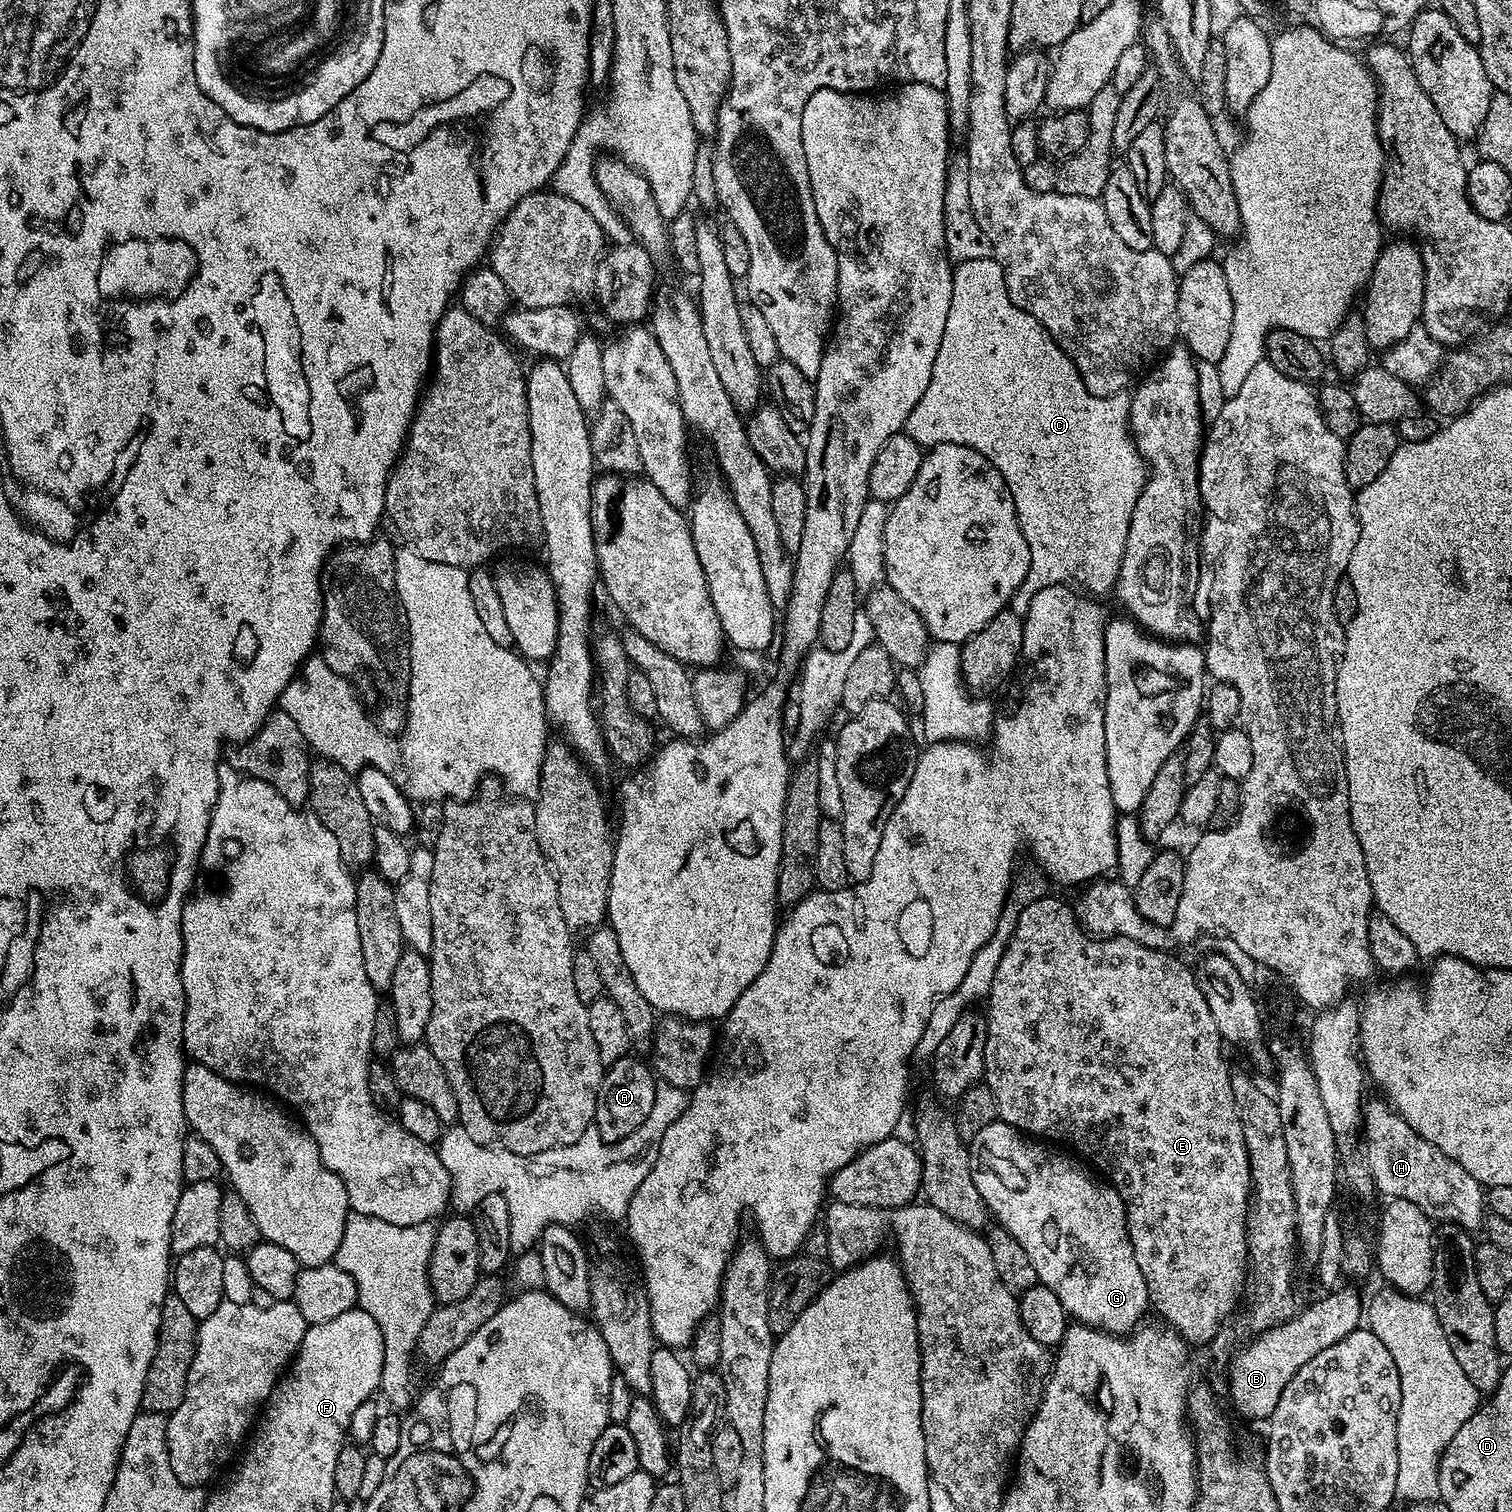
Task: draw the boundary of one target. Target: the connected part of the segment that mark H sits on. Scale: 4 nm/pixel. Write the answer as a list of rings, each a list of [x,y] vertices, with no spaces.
[[[1383,1098],[1369,1099],[1363,1110],[1362,1147],[1372,1171],[1372,1181],[1377,1193],[1381,1192],[1384,1198],[1414,1202],[1414,1206],[1418,1206],[1422,1211],[1427,1212],[1436,1222],[1457,1224],[1466,1230],[1476,1230],[1479,1224],[1481,1227],[1485,1223],[1485,1189],[1470,1174],[1466,1174],[1466,1170],[1462,1170],[1462,1166],[1458,1166],[1458,1162],[1454,1162],[1454,1158],[1450,1158],[1438,1146],[1434,1146],[1426,1138],[1418,1135],[1410,1122],[1403,1120],[1390,1107],[1387,1100]]]

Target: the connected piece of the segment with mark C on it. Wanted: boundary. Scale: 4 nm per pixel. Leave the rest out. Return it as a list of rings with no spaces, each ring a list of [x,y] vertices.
[[[993,257],[979,258],[953,267],[952,301],[950,302],[950,315],[946,317],[946,330],[942,334],[942,346],[938,346],[938,358],[934,358],[930,386],[926,386],[926,394],[918,398],[918,406],[910,410],[910,418],[904,423],[904,432],[925,450],[933,448],[935,444],[957,444],[978,450],[978,454],[982,454],[982,458],[989,460],[1002,474],[1014,498],[1022,538],[1026,538],[1026,546],[1030,546],[1030,570],[1026,570],[1026,578],[1022,586],[1018,586],[1018,590],[1010,601],[1011,611],[1017,612],[1021,618],[1027,614],[1034,594],[1038,594],[1038,590],[1046,590],[1055,584],[1073,584],[1081,589],[1084,587],[1088,591],[1085,593],[1096,598],[1101,598],[1100,596],[1106,595],[1107,592],[1109,595],[1115,589],[1126,550],[1126,538],[1130,530],[1134,506],[1142,494],[1144,481],[1150,475],[1132,440],[1132,433],[1128,426],[1129,403],[1129,397],[1124,394],[1096,396],[1090,390],[1086,390],[1086,382],[1082,382],[1071,358],[1057,346],[1051,334],[1034,317],[1026,314],[1026,310],[1022,310],[1012,301],[1006,290],[1004,271],[996,259]]]

